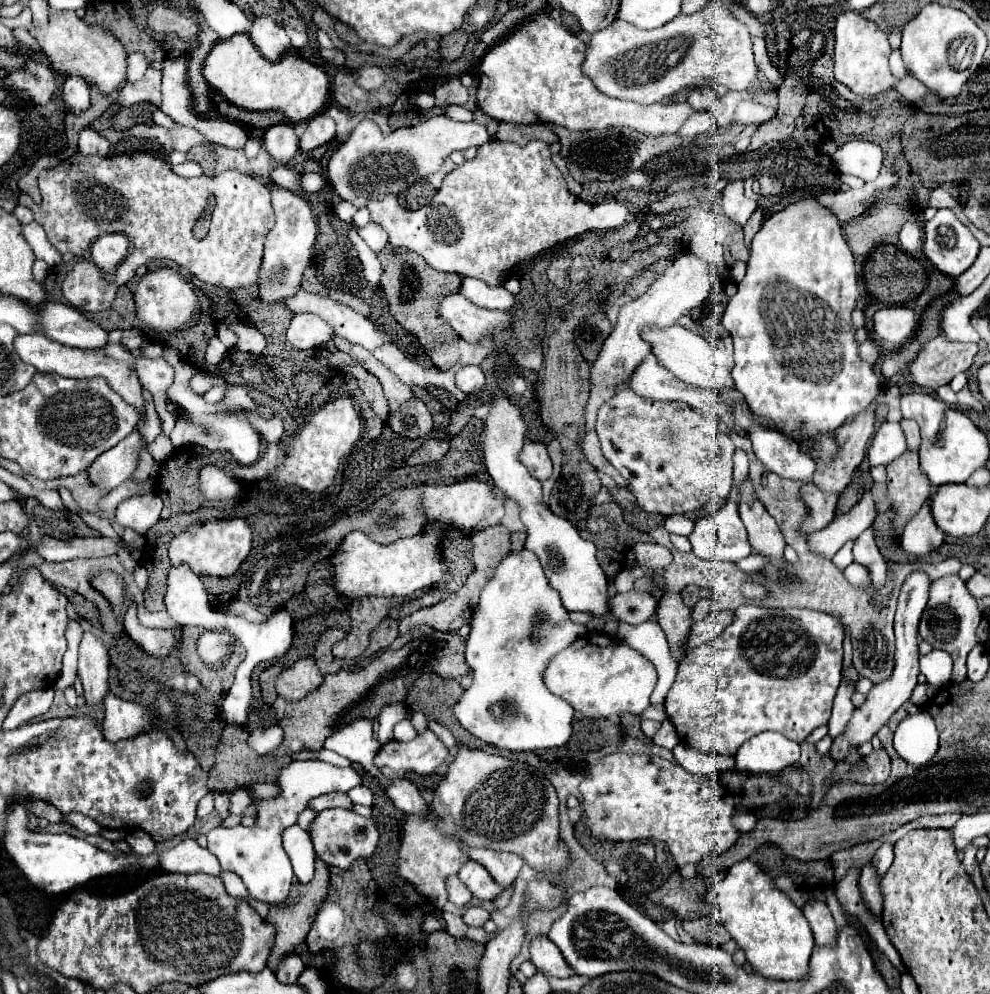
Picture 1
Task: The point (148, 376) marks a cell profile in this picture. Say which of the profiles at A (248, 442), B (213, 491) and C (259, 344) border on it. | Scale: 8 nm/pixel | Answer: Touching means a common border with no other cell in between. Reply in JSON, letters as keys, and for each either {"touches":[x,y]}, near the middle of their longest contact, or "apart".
{"A":{"touches":[168,389]},"B":"apart","C":"apart"}

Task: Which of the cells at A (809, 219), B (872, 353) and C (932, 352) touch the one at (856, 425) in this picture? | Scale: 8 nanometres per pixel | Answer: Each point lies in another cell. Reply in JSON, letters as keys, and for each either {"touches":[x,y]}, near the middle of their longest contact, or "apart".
{"A":{"touches":[840,427]},"B":"apart","C":"apart"}

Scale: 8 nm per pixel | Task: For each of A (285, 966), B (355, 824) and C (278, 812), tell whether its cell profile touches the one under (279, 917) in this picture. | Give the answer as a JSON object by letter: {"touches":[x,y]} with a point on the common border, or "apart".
{"A":{"touches":[282,957]},"B":{"touches":[323,861]},"C":{"touches":[285,898]}}

